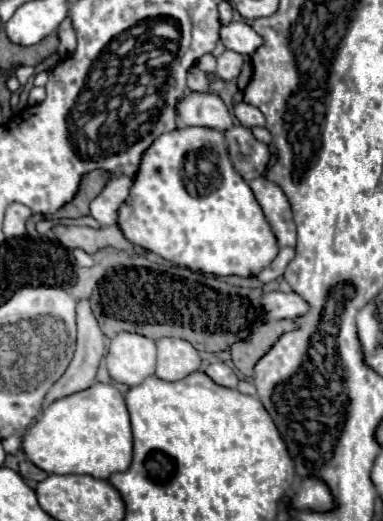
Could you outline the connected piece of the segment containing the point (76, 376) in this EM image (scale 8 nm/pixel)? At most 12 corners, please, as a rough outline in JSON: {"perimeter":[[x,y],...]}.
{"perimeter":[[77,302],[77,350],[45,394],[53,400],[91,388],[105,350],[89,302]]}

